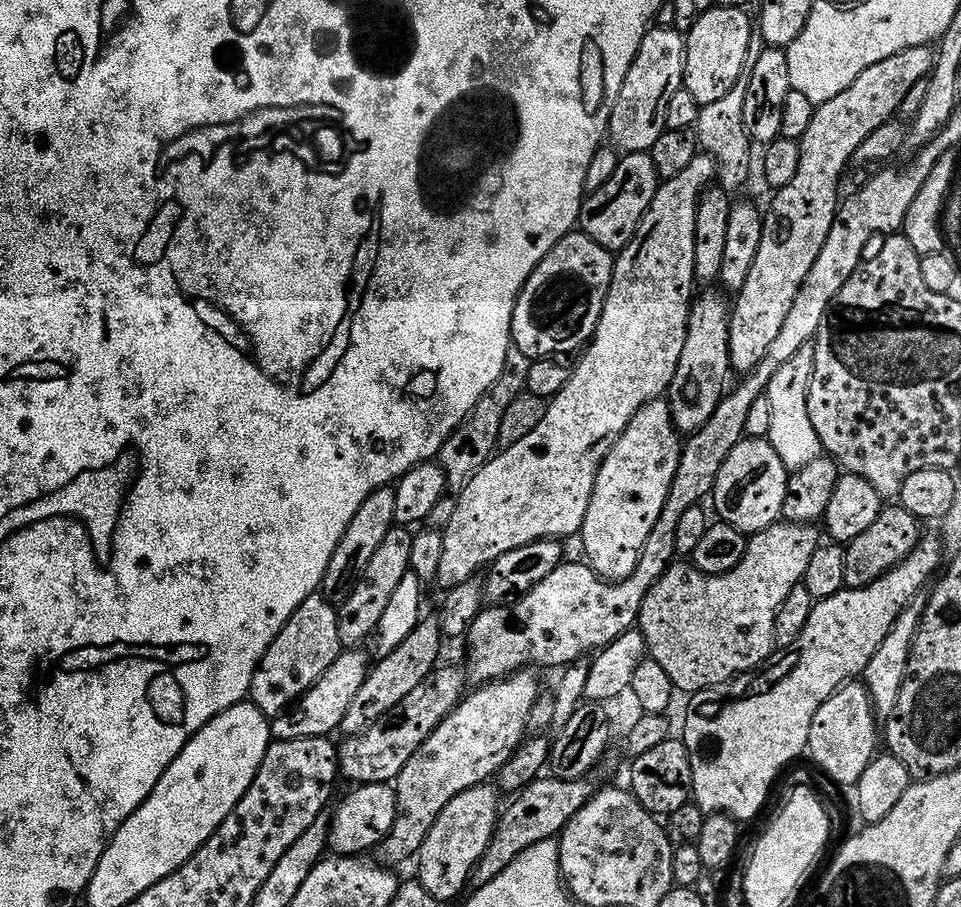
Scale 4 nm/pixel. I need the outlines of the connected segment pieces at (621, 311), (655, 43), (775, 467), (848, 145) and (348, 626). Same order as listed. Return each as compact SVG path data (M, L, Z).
M698 154L690 162L690 166L686 166L686 170L682 170L682 174L678 174L673 180L665 180L661 183L660 187L656 190L654 202L648 207L648 212L642 218L634 238L624 247L624 251L615 257L610 290L608 291L608 297L604 303L604 309L600 315L596 332L583 349L582 355L584 357L571 369L569 381L566 382L561 392L551 398L550 403L545 407L544 416L538 422L538 426L534 426L534 430L530 430L530 434L526 434L526 438L516 440L512 444L507 445L503 450L500 450L504 452L498 453L497 451L486 464L478 469L474 476L468 480L467 484L459 489L458 495L460 497L457 498L448 518L446 534L442 536L443 553L448 559L448 567L444 572L444 578L446 576L448 585L465 584L466 581L473 579L473 576L476 574L476 568L482 566L485 566L485 568L489 567L499 556L506 554L510 550L518 550L527 544L536 544L539 540L554 540L565 538L564 536L575 537L583 528L586 512L590 506L592 491L596 485L596 479L600 473L600 466L604 457L615 447L616 441L628 431L629 424L640 415L641 411L647 409L649 403L659 401L667 393L668 387L672 384L674 374L678 370L678 362L682 358L682 350L686 346L688 313L692 311L694 305L692 284L695 285L697 283L697 213L700 206L700 197L705 189L713 183L712 175L715 172L715 162L710 157L704 156L704 154Z
M672 26L656 27L649 27L642 38L638 54L616 100L616 109L612 111L610 136L616 139L615 147L625 153L648 152L654 142L658 142L660 135L667 129L667 111L670 110L671 99L684 88L684 71L688 65L685 33Z
M741 439L730 450L718 470L716 487L711 499L716 500L716 512L723 523L745 534L767 533L776 519L781 519L783 503L788 496L789 469L778 458L767 439Z
M931 47L907 48L897 56L883 60L881 64L875 64L865 70L850 87L842 90L830 102L819 105L811 119L810 127L806 134L801 137L801 158L799 173L784 188L777 189L773 198L765 209L763 215L763 236L760 239L757 255L747 275L743 277L744 292L740 293L737 300L734 300L734 307L731 309L729 358L730 368L733 373L745 374L748 371L759 369L767 361L770 346L782 334L782 326L786 326L786 318L790 318L790 306L794 306L794 298L800 287L804 285L806 274L810 274L810 266L818 258L822 246L832 229L832 223L838 219L834 209L837 207L836 195L840 192L840 175L844 167L859 153L860 148L878 130L879 126L889 123L894 114L897 115L903 106L906 94L910 88L927 81L933 75L937 57Z
M404 528L394 530L396 531L385 533L376 553L363 565L364 573L361 574L356 589L349 594L344 609L338 612L341 645L360 644L371 632L373 635L379 629L382 614L386 614L386 606L390 606L394 590L398 590L398 582L402 582L409 575L414 536Z

